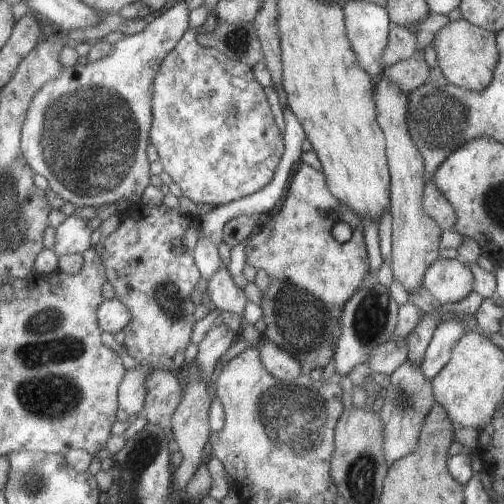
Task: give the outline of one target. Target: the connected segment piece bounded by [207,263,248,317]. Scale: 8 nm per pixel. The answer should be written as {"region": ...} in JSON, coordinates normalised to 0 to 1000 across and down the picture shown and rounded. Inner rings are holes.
{"region":[[[438,522],[437,532],[425,540],[411,562],[413,587],[437,617],[452,617],[484,627],[484,611],[492,591],[482,575],[464,563],[464,556],[452,538],[452,528]]]}

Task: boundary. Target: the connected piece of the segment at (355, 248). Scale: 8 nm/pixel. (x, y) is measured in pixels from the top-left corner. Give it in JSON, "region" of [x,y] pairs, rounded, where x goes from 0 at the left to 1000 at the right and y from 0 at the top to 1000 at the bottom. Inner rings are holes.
{"region":[[[599,323],[571,369],[556,421],[520,438],[510,458],[486,480],[484,494],[488,520],[510,536],[530,540],[536,556],[532,575],[522,579],[518,607],[530,647],[522,667],[579,702],[595,718],[601,742],[611,744],[623,732],[639,736],[663,702],[659,679],[667,675],[669,659],[675,661],[671,643],[677,641],[679,611],[732,548],[734,520],[716,431],[655,381],[643,343],[633,333],[623,337],[613,325]],[[653,417],[671,425],[667,440],[687,440],[698,452],[700,464],[692,478],[673,482],[661,472],[657,456],[663,440],[649,431]]]}

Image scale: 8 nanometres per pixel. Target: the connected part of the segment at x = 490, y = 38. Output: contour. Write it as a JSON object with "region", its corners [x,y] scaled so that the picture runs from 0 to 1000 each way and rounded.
{"region":[[[911,38],[883,48],[861,71],[861,89],[869,133],[877,139],[891,169],[956,183],[972,171],[988,127],[988,95],[984,95],[982,63],[933,48],[927,40]]]}

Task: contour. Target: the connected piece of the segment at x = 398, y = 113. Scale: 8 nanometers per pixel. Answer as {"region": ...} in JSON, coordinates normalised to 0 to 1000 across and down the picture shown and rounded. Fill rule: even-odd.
{"region":[[[764,149],[744,163],[746,238],[766,280],[766,310],[774,343],[774,419],[780,429],[778,520],[782,556],[794,560],[812,583],[839,567],[845,538],[873,512],[875,452],[837,405],[841,381],[843,321],[810,262],[810,187],[798,183]]]}

